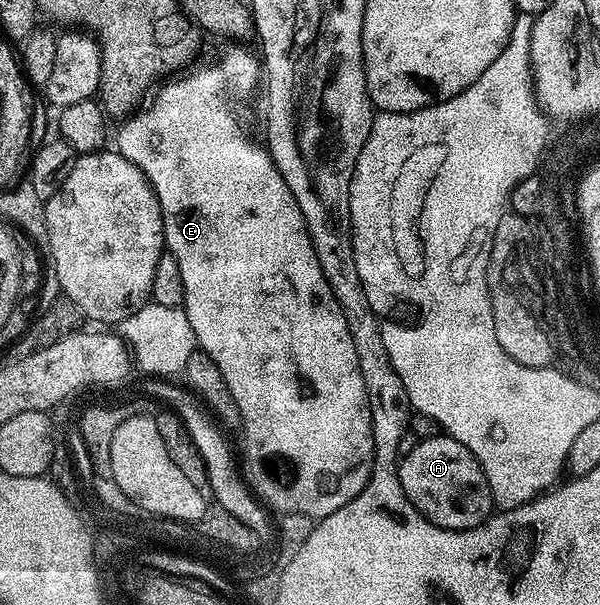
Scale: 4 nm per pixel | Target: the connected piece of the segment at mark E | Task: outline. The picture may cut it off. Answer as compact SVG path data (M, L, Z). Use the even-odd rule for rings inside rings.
M229 43L218 61L201 65L198 69L190 68L166 80L152 94L153 102L151 97L148 104L120 122L121 130L117 133L115 149L135 167L139 167L155 191L163 219L161 234L165 237L164 248L172 253L183 275L183 308L194 331L194 339L200 352L208 355L219 367L223 383L227 383L227 391L231 391L231 399L235 399L235 407L239 407L240 428L245 429L245 457L249 460L249 473L253 476L251 485L256 496L270 510L278 509L278 514L298 512L299 515L320 519L351 503L351 499L355 499L355 495L359 495L359 491L363 491L369 482L375 452L371 435L371 411L367 403L367 387L363 387L363 375L359 372L359 355L355 355L355 343L351 339L351 331L347 331L347 319L343 319L339 303L323 275L323 267L319 267L319 259L315 259L315 247L305 226L303 211L299 211L295 195L291 195L291 187L287 187L268 148L249 134L249 109L245 106L245 100L249 93L256 91L257 80L260 77L262 80L263 65L255 53L253 58L252 51L245 48L249 47L241 43Z

